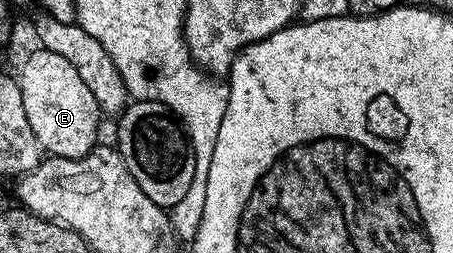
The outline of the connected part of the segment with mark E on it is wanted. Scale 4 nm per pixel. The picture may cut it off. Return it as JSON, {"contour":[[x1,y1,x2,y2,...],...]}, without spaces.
{"contour":[[43,48,32,54,19,69,17,80,29,125,46,154,59,158,83,158,96,148,99,120,102,120,103,114,93,91,69,59]]}

